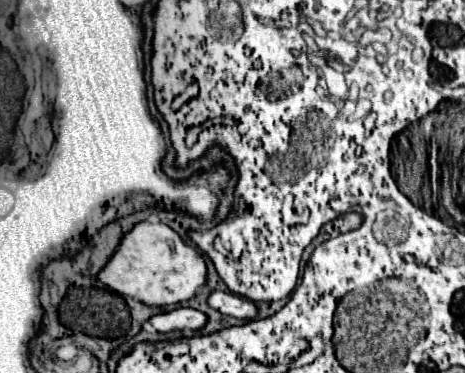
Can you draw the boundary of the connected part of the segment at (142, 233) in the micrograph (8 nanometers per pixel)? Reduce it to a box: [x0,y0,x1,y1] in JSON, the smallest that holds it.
[96,221,206,307]

